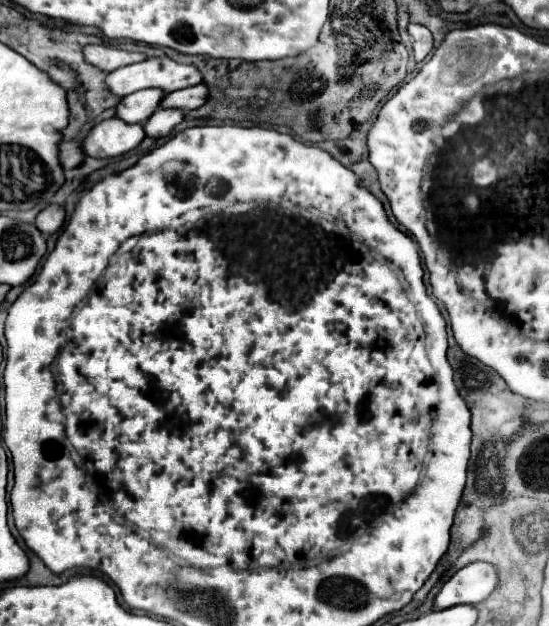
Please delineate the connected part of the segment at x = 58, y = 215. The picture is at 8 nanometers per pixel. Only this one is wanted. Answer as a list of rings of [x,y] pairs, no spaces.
[[[49,204],[39,212],[35,226],[45,234],[53,234],[63,226],[63,222],[65,222],[65,208],[57,204]]]

